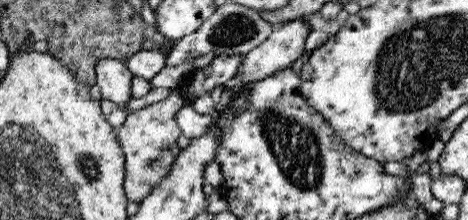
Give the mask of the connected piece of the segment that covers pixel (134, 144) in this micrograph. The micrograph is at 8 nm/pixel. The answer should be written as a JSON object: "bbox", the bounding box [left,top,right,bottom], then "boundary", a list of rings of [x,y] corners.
{"bbox":[116,90,184,204],"boundary":[[[173,90],[162,101],[152,103],[140,110],[128,112],[124,124],[116,130],[117,140],[125,155],[123,191],[129,202],[140,204],[172,169],[171,165],[182,151],[177,145],[177,138],[182,134],[177,122],[177,112],[183,105],[184,98],[181,91]]]}

